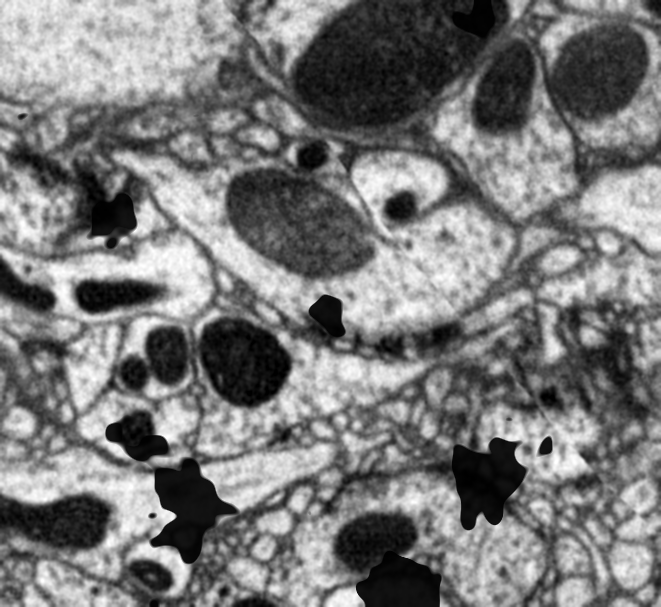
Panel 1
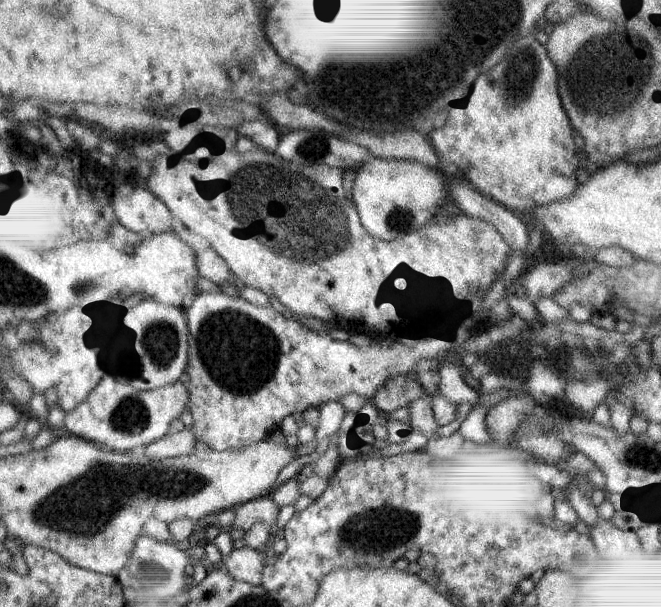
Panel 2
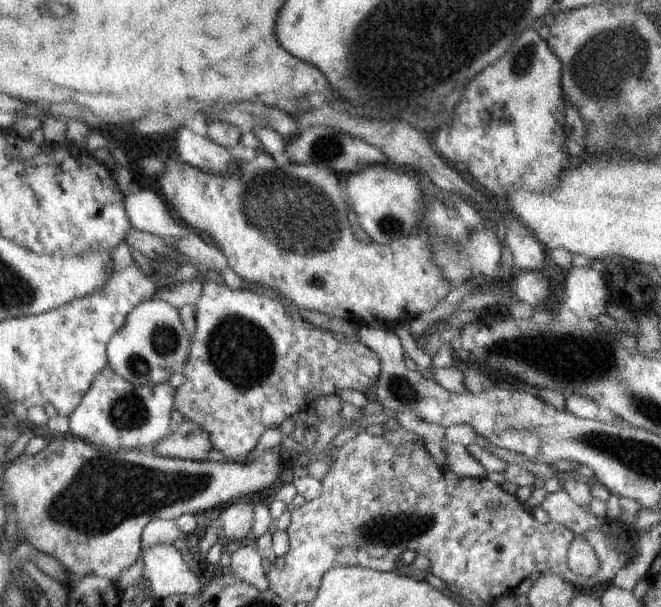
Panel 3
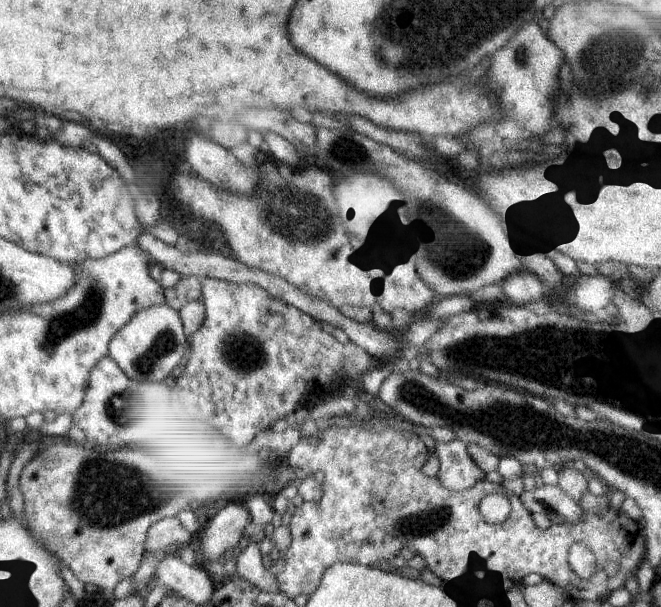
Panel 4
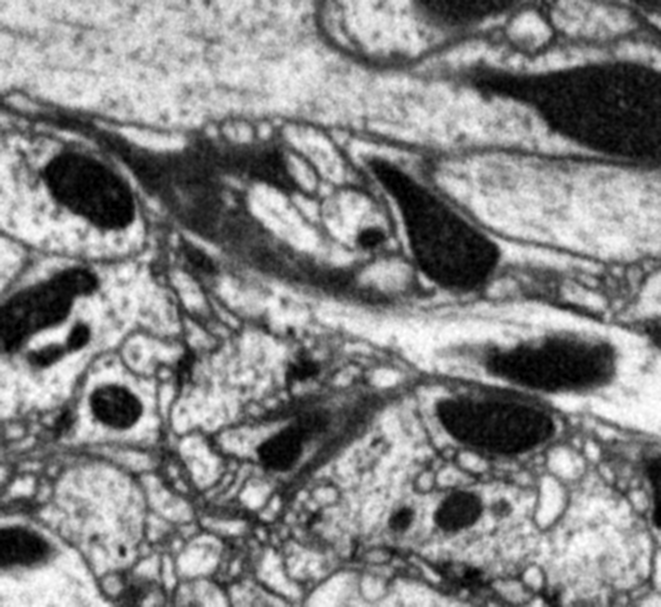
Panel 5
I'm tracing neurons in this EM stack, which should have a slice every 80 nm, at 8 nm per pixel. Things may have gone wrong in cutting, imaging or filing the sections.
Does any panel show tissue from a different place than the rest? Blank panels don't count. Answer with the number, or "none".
none

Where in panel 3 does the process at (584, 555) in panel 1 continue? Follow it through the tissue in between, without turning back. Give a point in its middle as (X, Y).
(380, 499)

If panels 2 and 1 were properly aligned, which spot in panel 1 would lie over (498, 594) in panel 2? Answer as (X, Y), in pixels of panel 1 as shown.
(506, 603)

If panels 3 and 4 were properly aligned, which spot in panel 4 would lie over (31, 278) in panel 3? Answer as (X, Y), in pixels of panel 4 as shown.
(31, 278)

